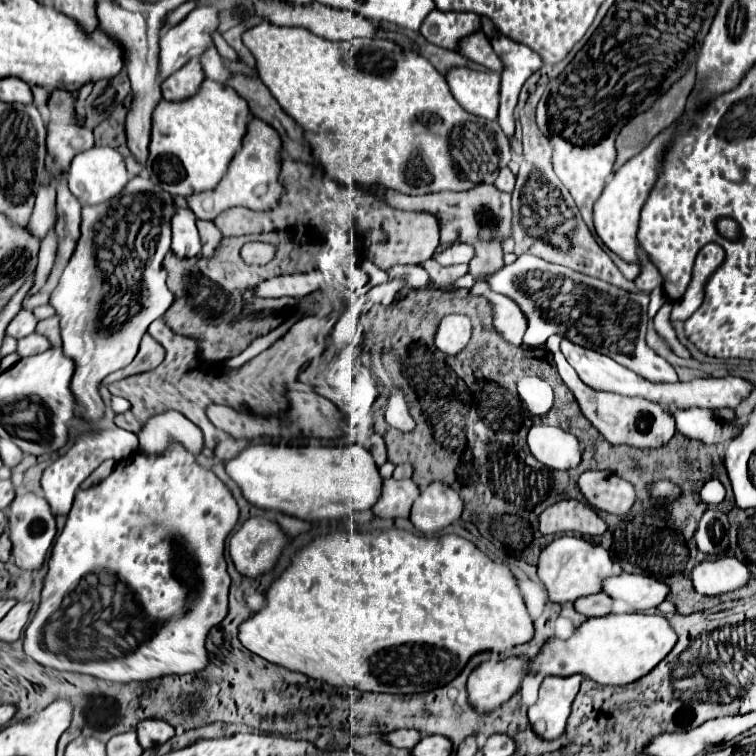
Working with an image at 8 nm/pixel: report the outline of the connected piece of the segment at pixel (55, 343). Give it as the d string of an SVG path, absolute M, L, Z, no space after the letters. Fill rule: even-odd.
M51 317L51 319L45 319L45 321L39 321L37 323L37 333L41 333L43 337L49 339L51 347L61 347L61 335L59 335L59 317Z

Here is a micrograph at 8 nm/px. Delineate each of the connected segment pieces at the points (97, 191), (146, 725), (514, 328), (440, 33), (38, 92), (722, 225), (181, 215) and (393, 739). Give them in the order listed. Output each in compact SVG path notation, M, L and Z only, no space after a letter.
M91 147L91 149L77 153L73 157L67 179L69 179L71 193L83 205L97 205L97 203L103 203L103 201L115 197L117 193L121 193L121 189L129 181L129 173L125 169L123 157L115 149L111 149L111 147Z
M145 719L137 727L137 735L139 735L139 743L145 749L153 749L153 745L163 745L165 741L169 741L175 735L175 729L165 721Z
M477 283L473 287L473 295L481 295L487 301L491 301L491 305L493 305L493 327L497 329L497 333L505 341L509 341L515 347L520 346L524 350L529 349L527 345L521 345L523 333L527 329L527 319L515 301L511 301L505 295L489 291L489 287L485 283Z
M435 9L421 25L421 35L433 45L457 51L458 42L463 37L481 28L481 18L475 13L441 13Z
M33 85L33 101L41 111L45 111L47 99L49 99L49 89L41 89L39 85Z
M719 219L717 221L717 229L727 239L733 239L733 237L739 235L739 227L737 227L737 223L733 219Z
M177 207L177 213L171 219L173 243L171 249L177 257L197 257L201 253L201 241L195 227L195 215L191 209Z
M401 729L401 731L393 731L393 733L385 735L383 739L385 739L385 743L395 745L397 749L411 749L413 745L417 745L421 735L413 729Z

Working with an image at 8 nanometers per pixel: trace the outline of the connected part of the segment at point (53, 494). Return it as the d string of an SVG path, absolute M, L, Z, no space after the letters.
M111 427L111 429L101 429L101 433L85 433L77 439L77 443L61 455L57 461L53 461L41 477L41 487L43 495L55 515L67 515L73 503L73 495L77 487L105 461L105 459L115 459L123 461L125 457L131 457L137 453L137 435L131 431L125 431L121 427Z

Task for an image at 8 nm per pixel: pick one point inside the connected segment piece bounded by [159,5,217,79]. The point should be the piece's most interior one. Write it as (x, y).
(188, 39)

